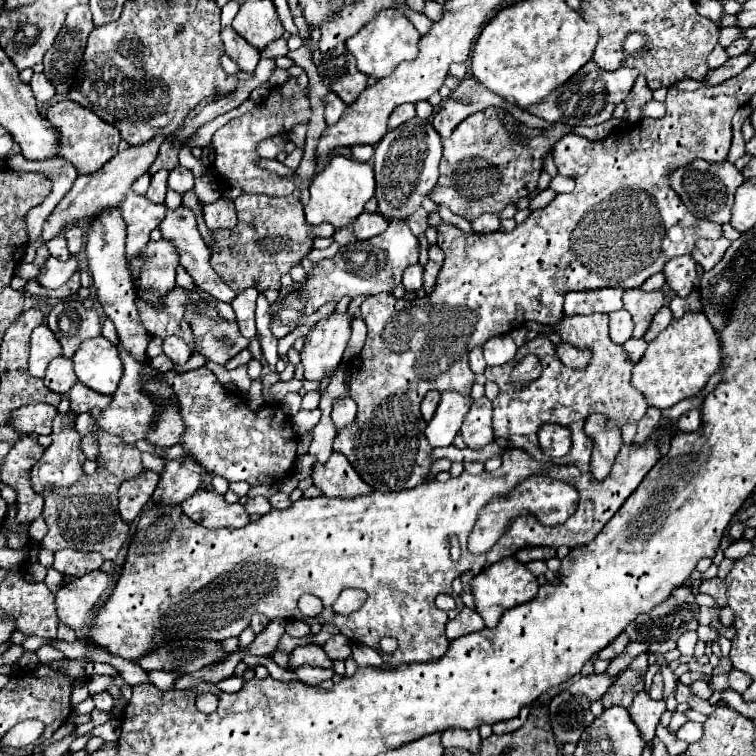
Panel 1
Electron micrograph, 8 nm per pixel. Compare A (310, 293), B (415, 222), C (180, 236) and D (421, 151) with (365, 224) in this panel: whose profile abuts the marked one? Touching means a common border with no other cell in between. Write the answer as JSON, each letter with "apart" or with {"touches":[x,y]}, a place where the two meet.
{"A":{"touches":[376,235]},"B":"apart","C":"apart","D":{"touches":[383,216]}}

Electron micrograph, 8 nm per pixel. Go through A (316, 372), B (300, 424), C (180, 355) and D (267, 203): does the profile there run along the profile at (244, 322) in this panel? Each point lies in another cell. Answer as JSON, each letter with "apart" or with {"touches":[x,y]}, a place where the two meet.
{"A":"apart","B":"apart","C":"apart","D":{"touches":[249,287]}}

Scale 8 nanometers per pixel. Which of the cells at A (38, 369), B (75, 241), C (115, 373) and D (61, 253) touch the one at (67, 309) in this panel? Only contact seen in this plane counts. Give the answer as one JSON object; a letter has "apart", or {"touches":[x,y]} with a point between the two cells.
{"A":{"touches":[55,337]},"B":"apart","C":{"touches":[82,342]},"D":"apart"}

